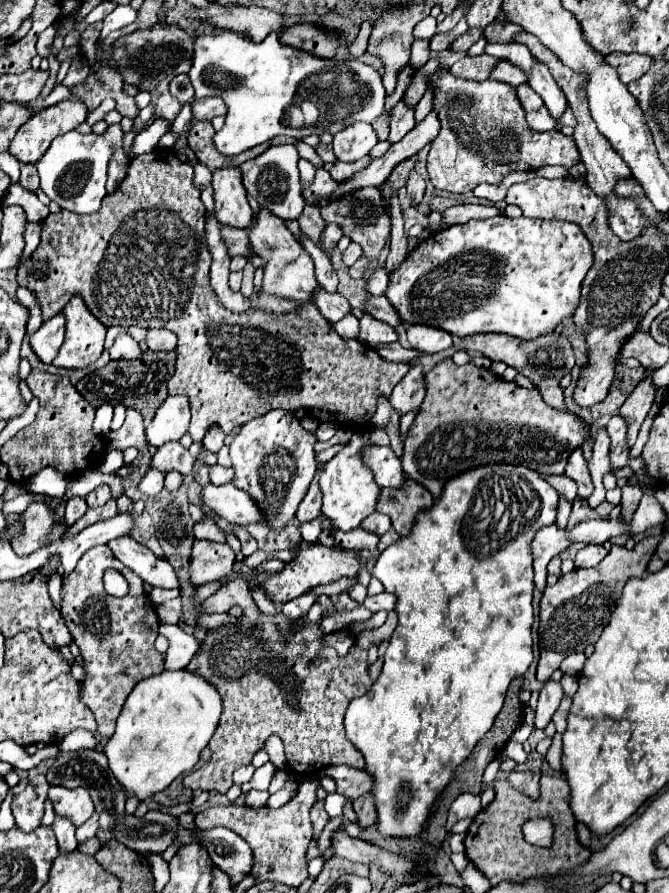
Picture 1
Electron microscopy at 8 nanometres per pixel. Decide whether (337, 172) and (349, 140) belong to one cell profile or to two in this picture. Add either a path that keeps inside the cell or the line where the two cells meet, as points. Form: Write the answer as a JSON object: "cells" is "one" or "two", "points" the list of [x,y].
{"cells":"two","points":[[337,160],[344,162],[355,162],[359,161],[359,159],[363,159],[363,157],[366,157],[368,154],[370,154]]}

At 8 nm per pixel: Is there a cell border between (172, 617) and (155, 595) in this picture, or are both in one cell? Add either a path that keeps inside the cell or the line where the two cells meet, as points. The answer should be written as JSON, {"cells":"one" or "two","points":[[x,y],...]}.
{"cells":"two","points":[[156,607],[160,606],[163,603],[166,603],[167,601],[172,601],[173,599],[177,599],[177,597],[180,597]]}

